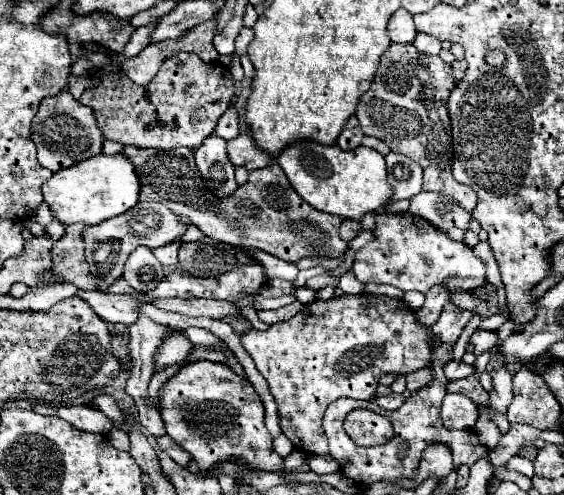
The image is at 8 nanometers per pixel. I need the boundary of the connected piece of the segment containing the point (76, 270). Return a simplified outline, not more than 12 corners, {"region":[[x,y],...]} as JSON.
{"region":[[65,227],[51,257],[65,281],[95,289],[83,255],[83,229]]}

